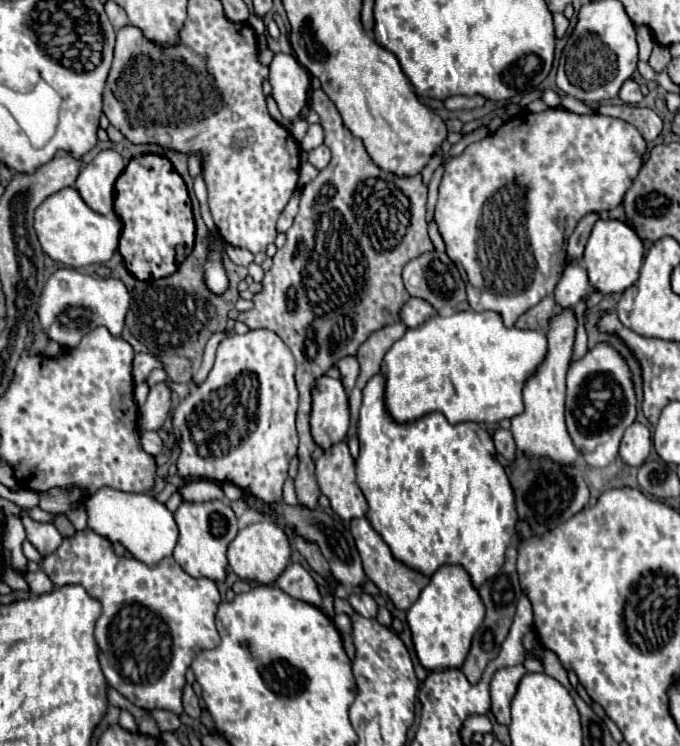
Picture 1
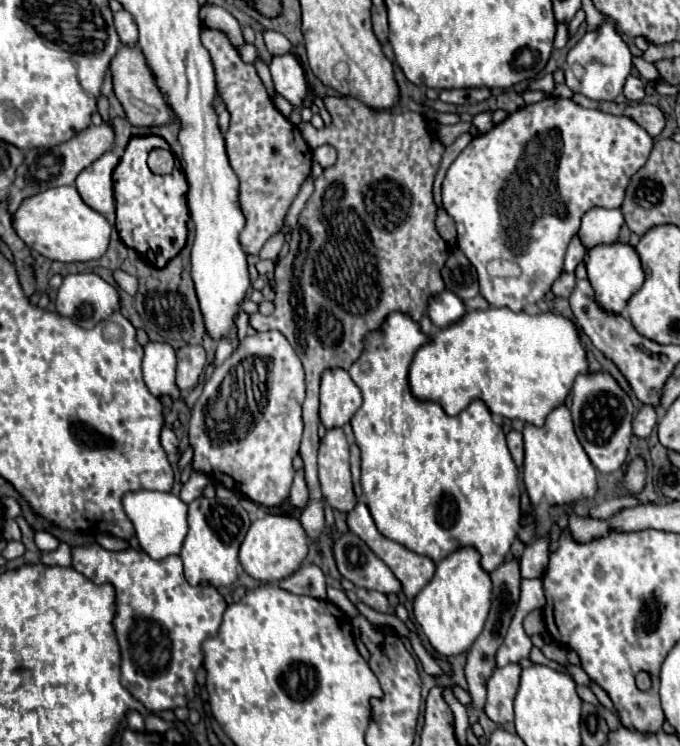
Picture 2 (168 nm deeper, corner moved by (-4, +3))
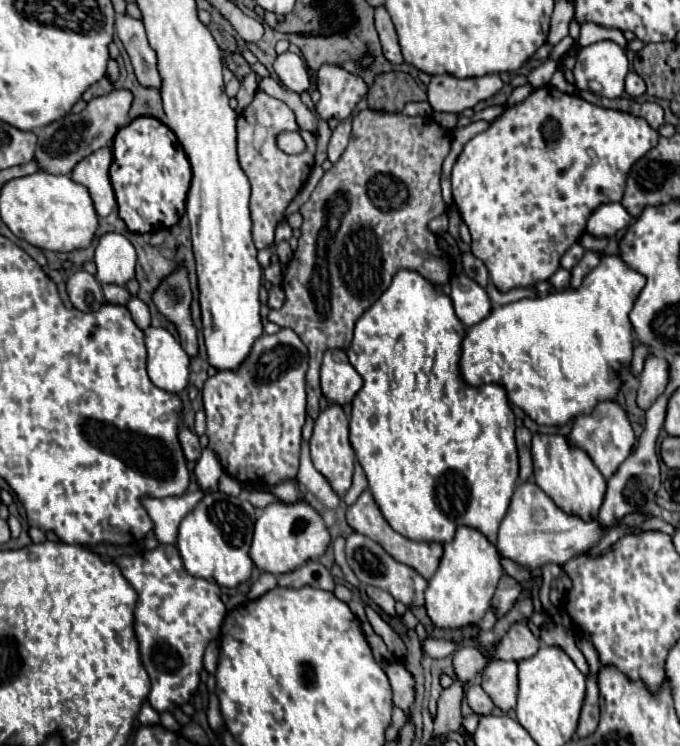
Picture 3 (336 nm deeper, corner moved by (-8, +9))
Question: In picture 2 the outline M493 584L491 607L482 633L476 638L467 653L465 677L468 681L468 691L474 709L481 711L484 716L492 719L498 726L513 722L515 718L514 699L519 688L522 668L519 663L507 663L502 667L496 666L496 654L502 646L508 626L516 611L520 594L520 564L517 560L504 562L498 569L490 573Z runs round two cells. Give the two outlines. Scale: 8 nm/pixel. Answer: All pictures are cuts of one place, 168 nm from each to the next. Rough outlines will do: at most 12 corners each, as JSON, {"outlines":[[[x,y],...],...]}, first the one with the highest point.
{"outlines":[[[519,562],[490,573],[490,612],[467,653],[472,707],[483,713],[496,667],[518,604]],[[495,667],[487,680],[483,715],[513,722],[522,668]]]}

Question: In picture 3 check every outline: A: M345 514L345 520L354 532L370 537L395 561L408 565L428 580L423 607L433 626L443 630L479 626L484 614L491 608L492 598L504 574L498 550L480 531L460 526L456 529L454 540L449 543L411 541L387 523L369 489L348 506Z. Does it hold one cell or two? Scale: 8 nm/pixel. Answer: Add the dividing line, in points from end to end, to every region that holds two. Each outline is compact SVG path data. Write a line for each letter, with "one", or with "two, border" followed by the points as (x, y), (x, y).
A: two, border (443, 544), (438, 566), (428, 580)

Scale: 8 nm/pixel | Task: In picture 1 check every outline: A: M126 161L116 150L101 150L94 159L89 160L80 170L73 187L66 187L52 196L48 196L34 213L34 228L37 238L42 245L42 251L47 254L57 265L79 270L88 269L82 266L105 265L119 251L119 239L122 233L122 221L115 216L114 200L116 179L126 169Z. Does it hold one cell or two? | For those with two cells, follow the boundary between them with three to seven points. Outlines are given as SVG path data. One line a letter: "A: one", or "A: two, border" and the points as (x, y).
A: two, border (73, 186), (97, 213), (114, 216)

